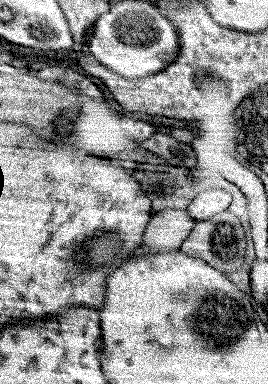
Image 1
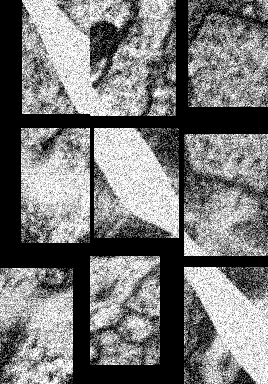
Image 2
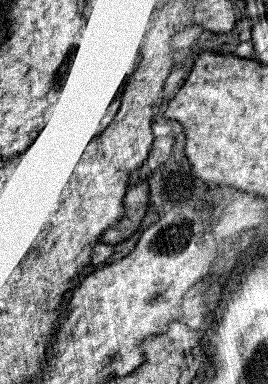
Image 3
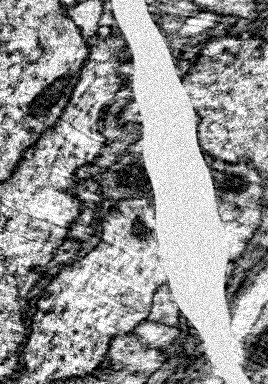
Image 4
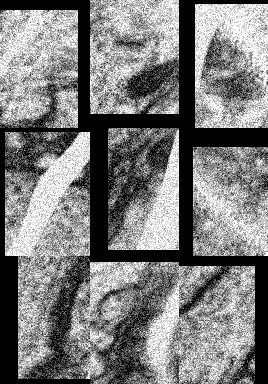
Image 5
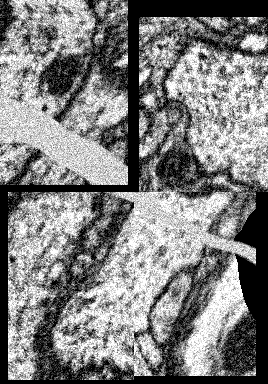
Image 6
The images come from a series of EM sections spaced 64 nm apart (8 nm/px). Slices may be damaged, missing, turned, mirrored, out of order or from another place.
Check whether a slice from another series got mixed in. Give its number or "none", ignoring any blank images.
1

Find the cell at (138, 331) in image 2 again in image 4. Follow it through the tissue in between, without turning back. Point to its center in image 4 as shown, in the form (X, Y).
(153, 332)

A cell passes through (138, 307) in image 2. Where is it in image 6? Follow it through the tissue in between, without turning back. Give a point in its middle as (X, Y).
(162, 321)

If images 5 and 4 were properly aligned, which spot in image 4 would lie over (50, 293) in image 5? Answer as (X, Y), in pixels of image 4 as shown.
(16, 304)

